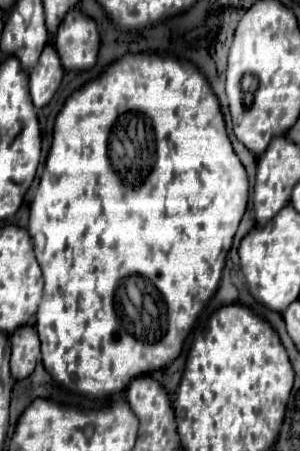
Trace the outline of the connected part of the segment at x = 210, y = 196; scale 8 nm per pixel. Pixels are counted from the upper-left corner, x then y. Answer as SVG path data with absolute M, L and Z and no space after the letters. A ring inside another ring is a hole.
M126 53L122 59L110 63L96 79L76 89L66 99L54 121L52 147L46 157L46 167L36 189L36 197L30 205L28 219L28 231L44 275L44 297L36 313L36 331L42 341L42 361L46 371L72 391L92 397L106 397L126 389L130 379L154 373L156 369L162 369L174 361L180 355L182 343L188 337L196 317L218 289L226 255L244 215L246 201L248 177L244 165L240 163L228 139L218 97L194 63L180 61L176 57L162 57L158 53ZM128 177L134 179L134 183L124 183ZM132 295L142 299L138 307L134 307L136 301Z

